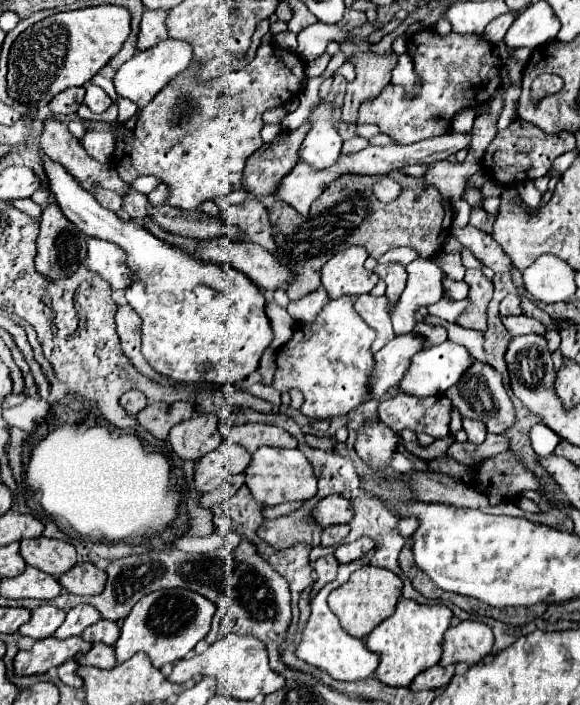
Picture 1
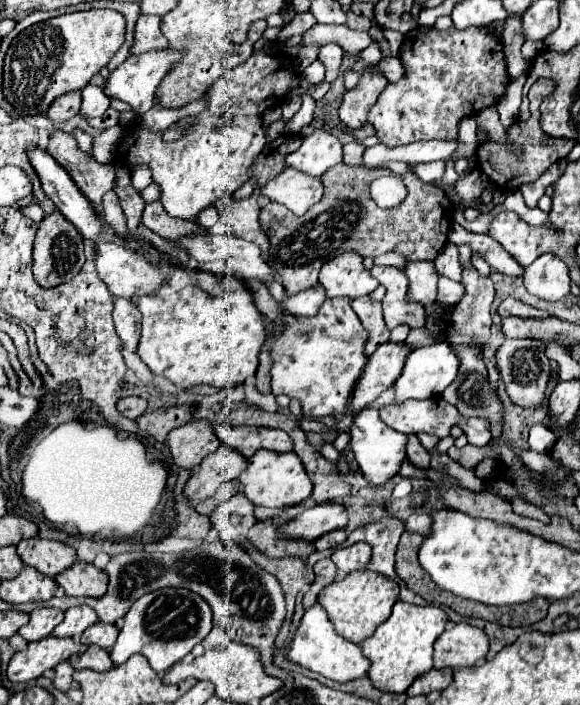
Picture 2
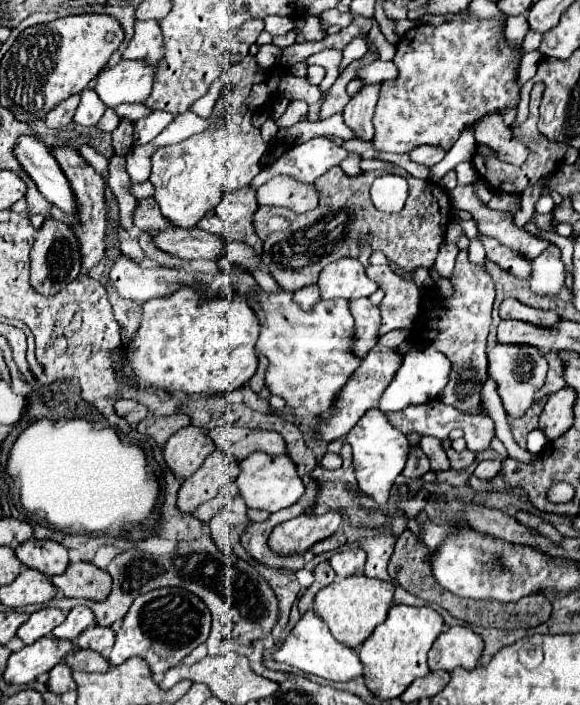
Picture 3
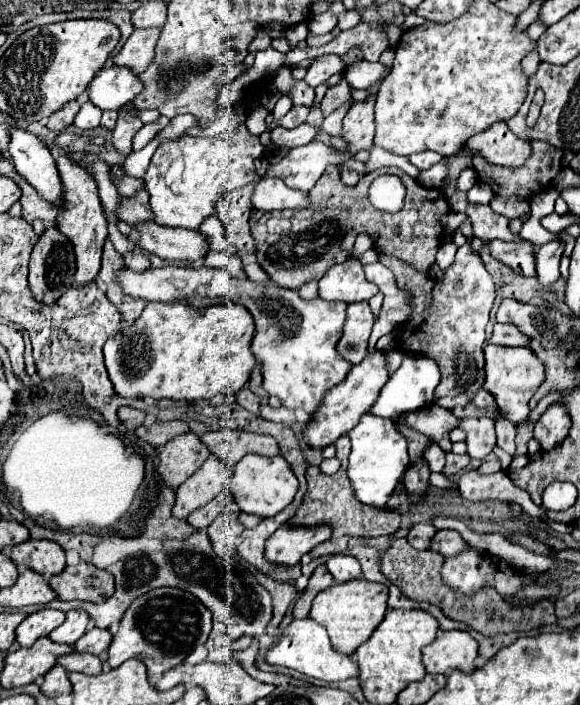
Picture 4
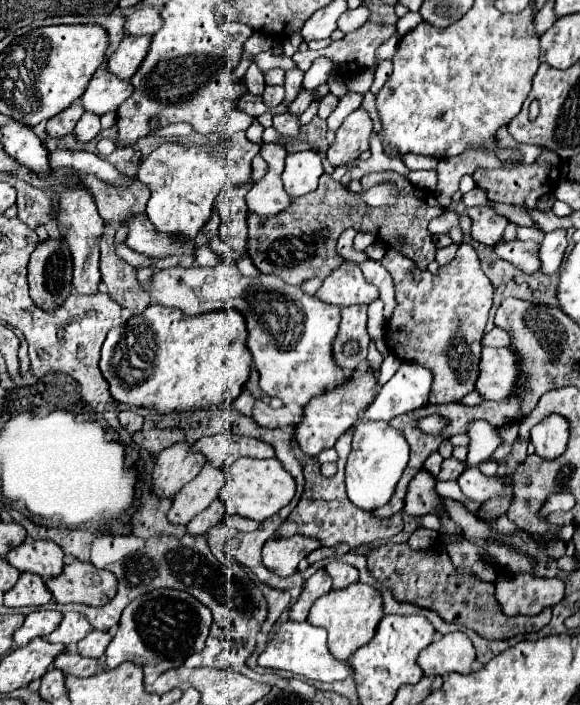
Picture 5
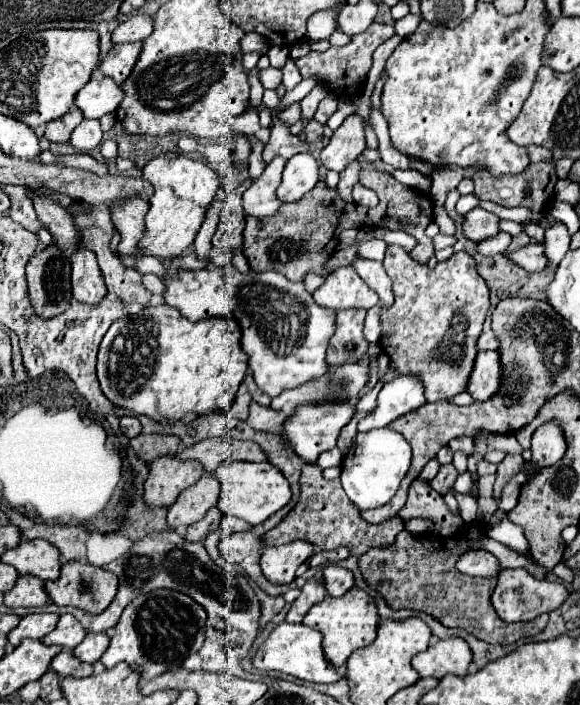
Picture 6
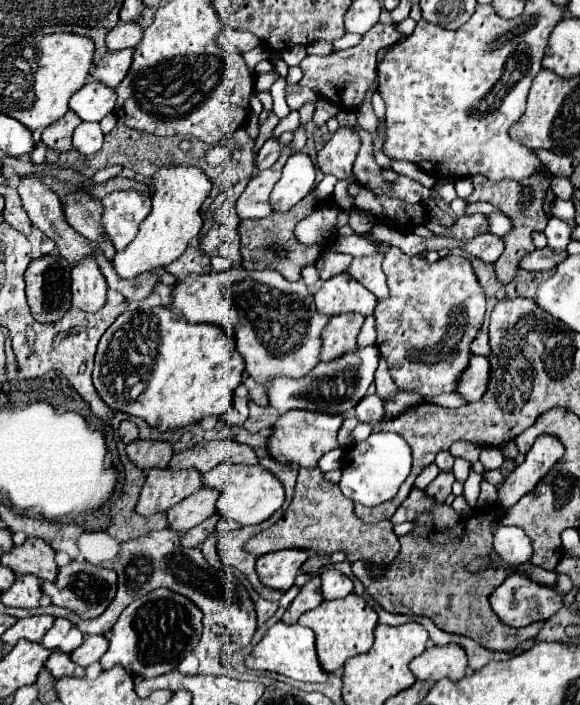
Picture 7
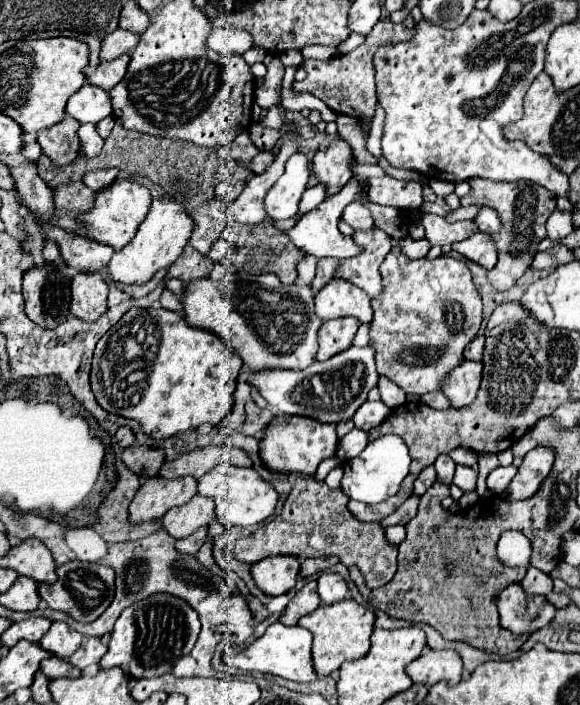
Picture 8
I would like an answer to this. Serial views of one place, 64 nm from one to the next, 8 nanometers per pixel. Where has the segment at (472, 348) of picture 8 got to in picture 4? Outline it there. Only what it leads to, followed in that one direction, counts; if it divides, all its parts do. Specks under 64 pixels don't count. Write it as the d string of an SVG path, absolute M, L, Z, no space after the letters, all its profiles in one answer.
M494 324L494 334L490 342L502 346L530 346L532 338L514 324Z

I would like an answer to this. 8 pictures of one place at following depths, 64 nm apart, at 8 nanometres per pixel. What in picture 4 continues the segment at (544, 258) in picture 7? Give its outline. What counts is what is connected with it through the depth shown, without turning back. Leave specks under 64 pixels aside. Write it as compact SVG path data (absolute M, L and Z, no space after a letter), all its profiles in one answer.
M488 242L490 256L498 262L510 266L514 272L522 276L534 276L534 246L530 242Z

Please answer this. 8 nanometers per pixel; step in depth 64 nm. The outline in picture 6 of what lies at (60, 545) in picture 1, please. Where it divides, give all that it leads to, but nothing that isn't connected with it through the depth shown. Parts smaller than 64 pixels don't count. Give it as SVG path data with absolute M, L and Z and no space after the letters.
M26 540L2 554L2 562L14 566L18 574L32 574L40 580L56 580L60 574L60 552L46 540Z

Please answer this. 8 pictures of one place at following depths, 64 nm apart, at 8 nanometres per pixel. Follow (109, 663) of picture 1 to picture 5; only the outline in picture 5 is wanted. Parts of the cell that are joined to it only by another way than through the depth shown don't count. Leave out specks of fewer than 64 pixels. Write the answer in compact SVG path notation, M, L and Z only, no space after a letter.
M64 652L56 656L54 666L60 668L64 674L74 674L74 676L94 676L98 672L98 660L84 658L76 652Z

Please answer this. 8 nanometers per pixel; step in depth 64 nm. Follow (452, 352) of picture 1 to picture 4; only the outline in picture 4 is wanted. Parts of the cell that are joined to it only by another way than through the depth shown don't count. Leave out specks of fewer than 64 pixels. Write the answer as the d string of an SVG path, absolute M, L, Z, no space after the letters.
M408 354L402 360L400 368L390 376L388 384L382 388L380 398L372 406L372 414L378 414L382 418L396 418L404 412L414 410L414 408L428 406L434 396L434 388L438 386L440 380L442 380L442 372L440 372L440 366L434 358L424 356L424 354Z

